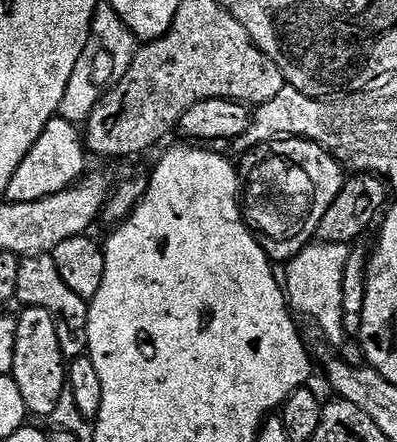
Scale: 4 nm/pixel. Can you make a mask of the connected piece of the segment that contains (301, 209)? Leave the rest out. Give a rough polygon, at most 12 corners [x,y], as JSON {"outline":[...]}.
{"outline":[[272,153],[244,184],[256,239],[285,243],[317,201],[301,161]]}

